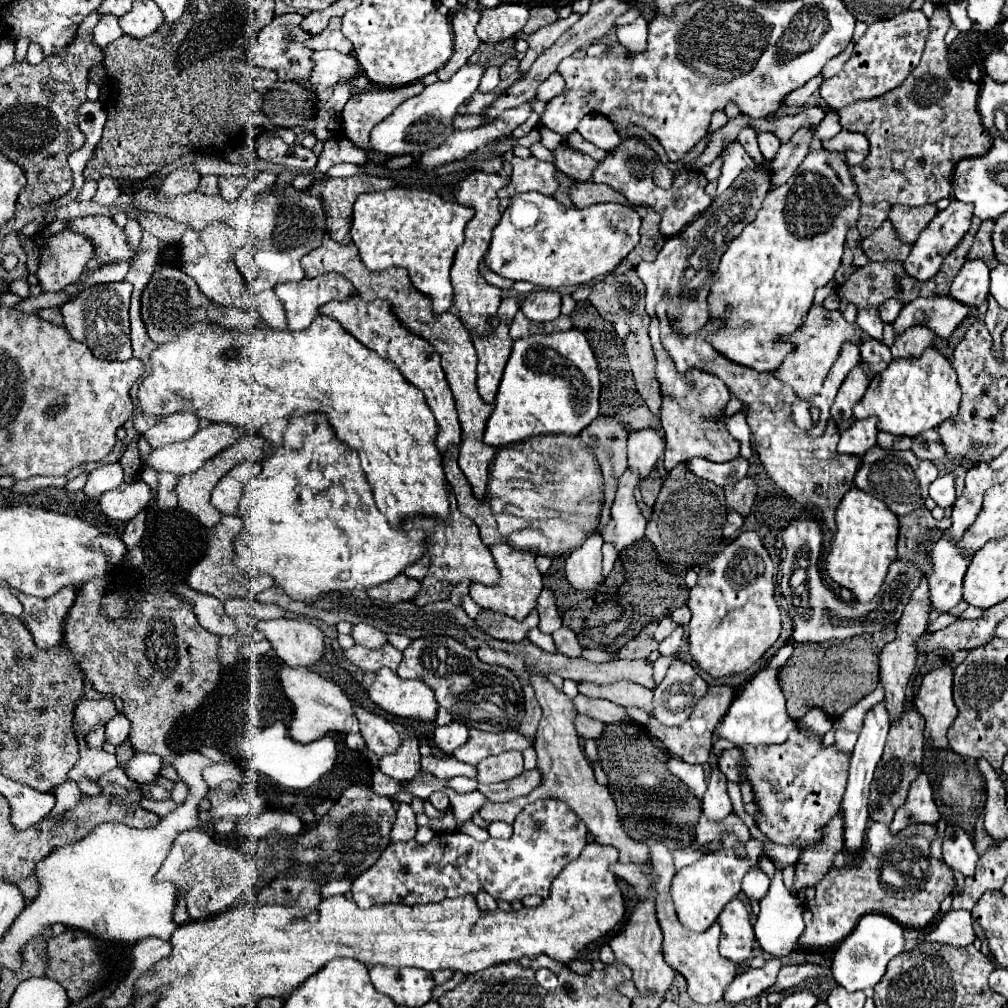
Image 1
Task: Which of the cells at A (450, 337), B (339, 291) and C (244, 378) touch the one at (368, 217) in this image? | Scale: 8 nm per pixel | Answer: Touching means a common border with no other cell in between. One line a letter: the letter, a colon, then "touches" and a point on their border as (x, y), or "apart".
A: touches (408, 278)
B: apart
C: apart

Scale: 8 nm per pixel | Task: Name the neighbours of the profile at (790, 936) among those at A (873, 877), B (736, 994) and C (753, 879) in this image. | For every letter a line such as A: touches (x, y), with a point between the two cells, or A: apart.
A: touches (803, 921)
B: touches (773, 957)
C: touches (767, 890)

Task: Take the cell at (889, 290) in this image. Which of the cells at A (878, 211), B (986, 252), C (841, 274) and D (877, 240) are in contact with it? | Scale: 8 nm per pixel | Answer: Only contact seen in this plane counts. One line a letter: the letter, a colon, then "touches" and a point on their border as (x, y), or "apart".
A: apart
B: touches (973, 240)
C: touches (847, 278)
D: touches (887, 260)

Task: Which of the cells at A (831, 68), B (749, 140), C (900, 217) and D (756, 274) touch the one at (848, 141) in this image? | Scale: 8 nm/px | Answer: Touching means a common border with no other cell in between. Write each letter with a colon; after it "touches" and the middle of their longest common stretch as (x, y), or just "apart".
A: apart
B: apart
C: apart
D: touches (840, 152)

